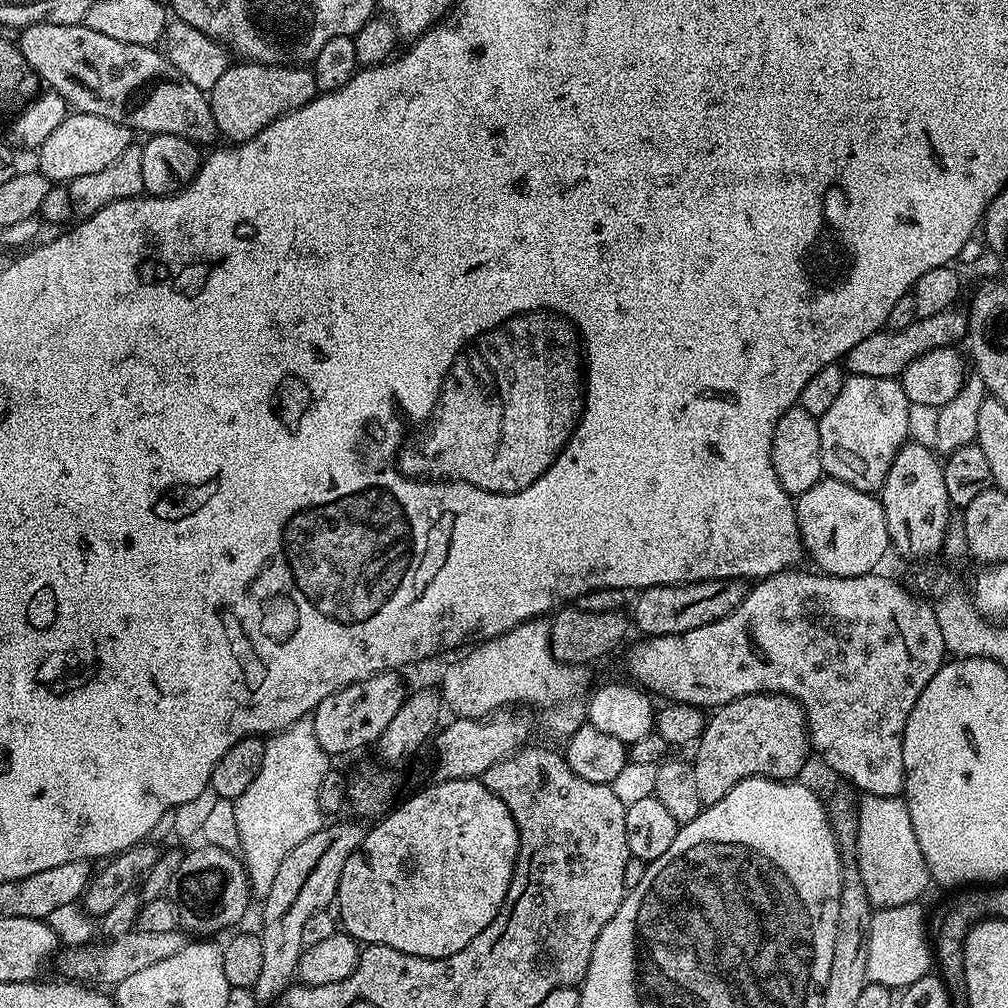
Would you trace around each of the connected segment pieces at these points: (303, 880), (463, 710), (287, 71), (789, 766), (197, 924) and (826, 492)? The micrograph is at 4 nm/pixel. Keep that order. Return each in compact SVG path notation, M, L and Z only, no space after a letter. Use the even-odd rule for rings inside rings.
M356 818L344 819L325 823L324 827L310 834L306 842L294 846L294 850L286 854L282 866L278 866L278 875L270 885L270 894L262 897L264 909L260 912L258 927L262 942L262 974L258 974L254 989L260 1004L279 1001L288 985L293 983L300 956L306 949L302 942L302 929L310 914L327 909L335 901L342 866L346 866L346 858L350 858L350 854L354 854L354 850L364 841L365 825L360 825L363 823Z
M544 618L527 620L514 630L501 636L485 639L477 648L469 647L461 660L456 660L444 672L444 681L438 684L438 691L443 703L452 711L453 717L461 720L483 720L498 708L509 706L531 706L539 710L544 708L548 715L548 728L556 736L567 738L578 730L586 720L586 693L588 688L588 671L584 666L562 664L552 653L552 629Z
M232 62L207 93L214 114L216 131L225 141L239 142L254 138L270 122L300 108L318 95L311 67L291 64L253 64Z
M759 692L721 704L707 717L704 732L695 745L696 760L691 761L694 779L698 785L701 805L717 804L738 782L751 776L767 776L769 780L795 781L810 757L810 741L804 722L804 710L800 701L793 696L783 696L777 692Z
M199 846L193 852L184 852L182 866L174 870L174 878L166 893L180 919L179 927L185 933L220 932L236 924L244 916L250 901L248 871L237 853Z
M821 478L817 484L810 486L810 490L795 497L794 503L800 523L800 541L804 544L807 559L812 559L821 573L829 576L866 576L875 573L879 569L876 567L883 562L884 555L890 552L886 510L879 495L854 490L854 486L841 480Z

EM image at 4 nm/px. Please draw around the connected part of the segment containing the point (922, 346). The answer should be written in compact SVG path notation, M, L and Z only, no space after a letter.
M949 310L942 314L934 314L925 320L917 318L910 326L895 330L881 330L870 334L870 338L862 338L858 346L848 351L842 364L853 376L866 378L896 378L904 372L908 364L914 362L919 355L938 347L955 345L965 339L968 331L968 318L963 311Z

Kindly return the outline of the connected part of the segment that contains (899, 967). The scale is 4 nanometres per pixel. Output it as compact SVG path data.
M906 903L877 909L868 923L867 974L871 983L903 990L929 975L934 966L934 952L926 936L924 912L919 903Z

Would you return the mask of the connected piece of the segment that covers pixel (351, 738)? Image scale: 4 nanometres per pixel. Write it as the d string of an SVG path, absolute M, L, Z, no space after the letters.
M392 670L379 672L376 676L371 676L365 680L356 680L350 686L335 692L330 698L322 698L322 702L317 706L314 715L311 717L314 726L314 738L318 738L318 746L327 752L329 757L344 756L347 752L356 752L359 748L375 745L381 734L390 726L394 714L398 714L398 706L402 706L406 699L406 687L399 680L397 673Z

